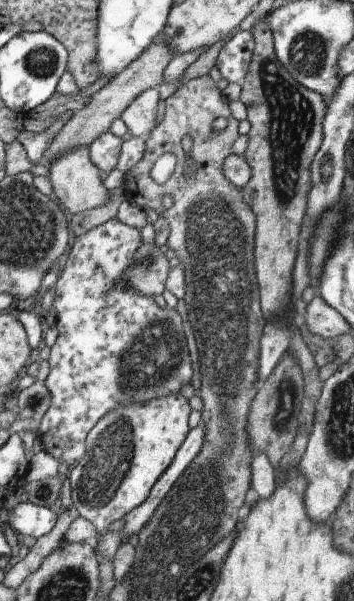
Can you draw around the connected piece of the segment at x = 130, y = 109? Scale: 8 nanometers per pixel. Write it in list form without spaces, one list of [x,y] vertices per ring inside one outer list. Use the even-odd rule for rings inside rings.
[[[157,88],[139,93],[121,113],[120,119],[126,125],[127,132],[134,137],[146,136],[156,127]]]

